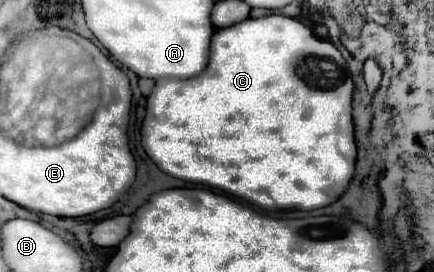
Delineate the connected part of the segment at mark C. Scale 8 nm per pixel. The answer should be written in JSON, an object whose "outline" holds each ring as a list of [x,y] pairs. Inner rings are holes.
{"outline":[[[250,17],[234,27],[216,29],[206,71],[190,79],[158,79],[154,91],[142,123],[142,147],[168,175],[222,189],[268,211],[328,207],[346,193],[354,177],[352,73],[342,53],[332,43],[316,39],[298,19]]]}

